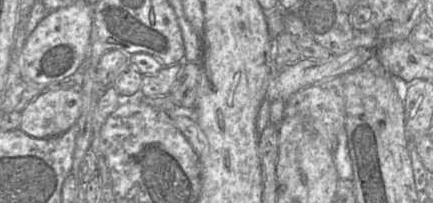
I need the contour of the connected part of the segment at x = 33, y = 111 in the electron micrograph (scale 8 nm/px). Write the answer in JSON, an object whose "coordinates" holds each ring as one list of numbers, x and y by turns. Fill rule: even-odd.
{"coordinates":[[47,89,21,111,19,129,34,138,60,135,76,124,82,106,81,92,75,89]]}

